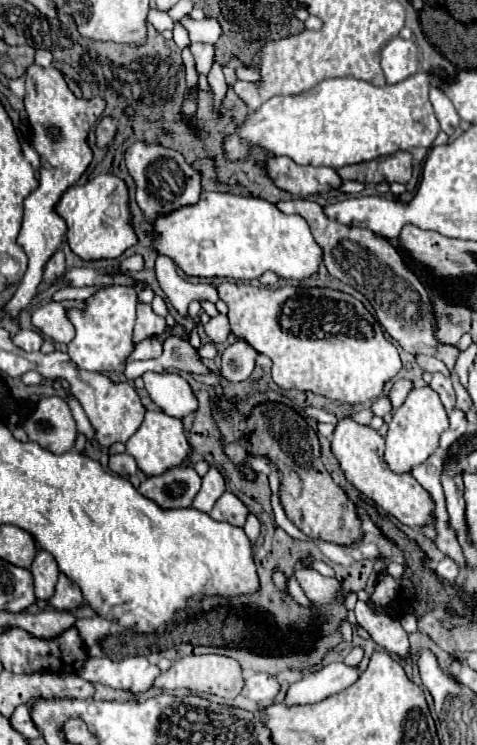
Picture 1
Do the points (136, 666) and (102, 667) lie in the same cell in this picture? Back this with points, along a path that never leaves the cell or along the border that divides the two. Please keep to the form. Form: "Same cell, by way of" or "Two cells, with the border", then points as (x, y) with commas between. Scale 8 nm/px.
Same cell, by way of (119, 675)

